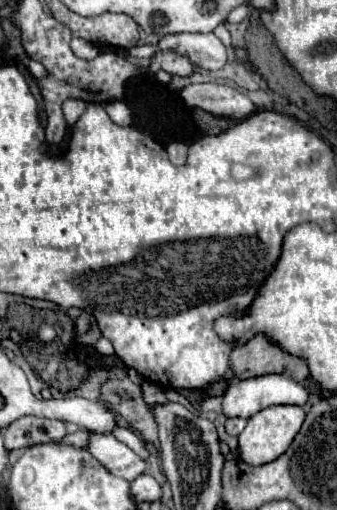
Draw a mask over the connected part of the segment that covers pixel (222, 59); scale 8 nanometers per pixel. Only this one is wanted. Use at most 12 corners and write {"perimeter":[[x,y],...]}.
{"perimeter":[[167,34],[135,46],[131,56],[157,50],[187,56],[197,68],[219,70],[227,62],[221,40],[209,34]]}

